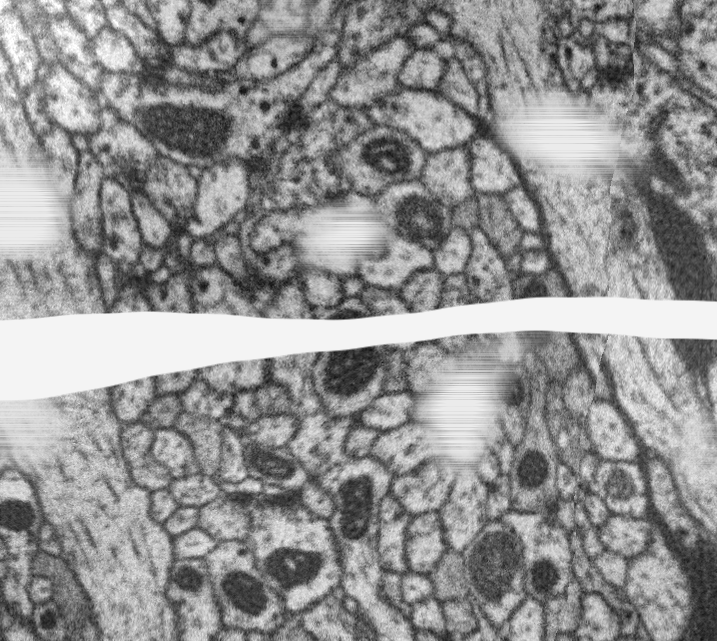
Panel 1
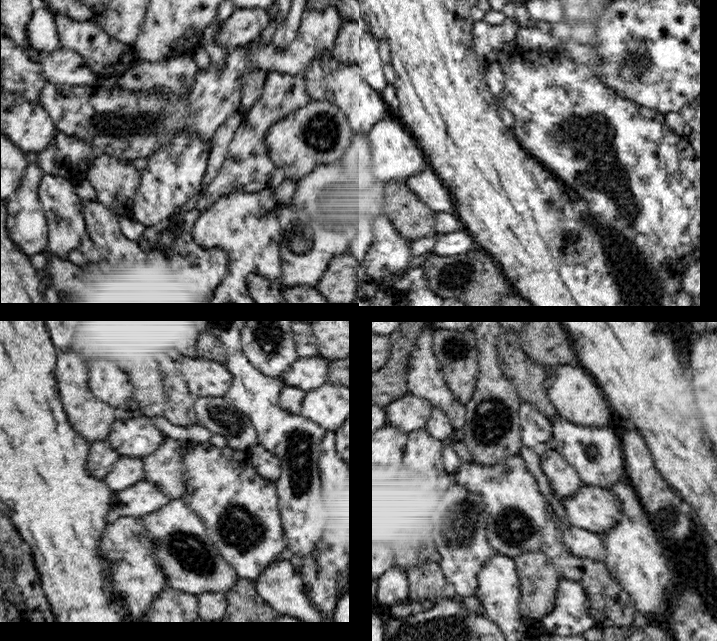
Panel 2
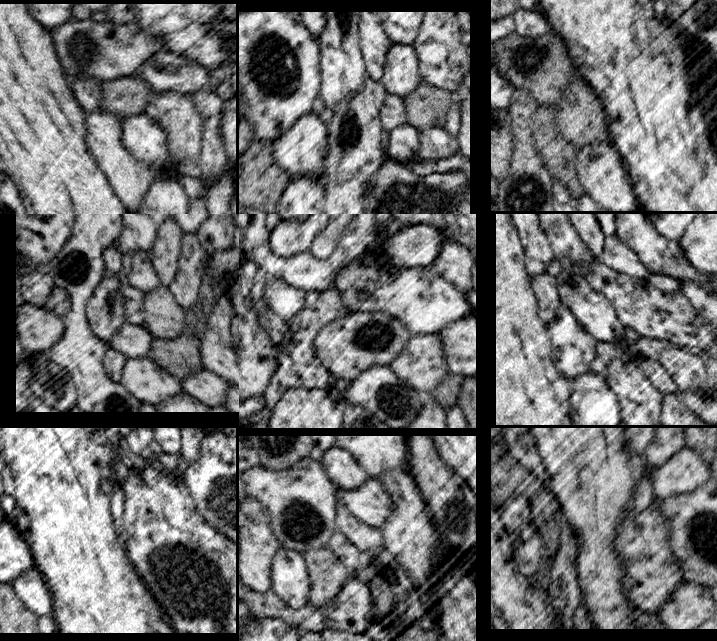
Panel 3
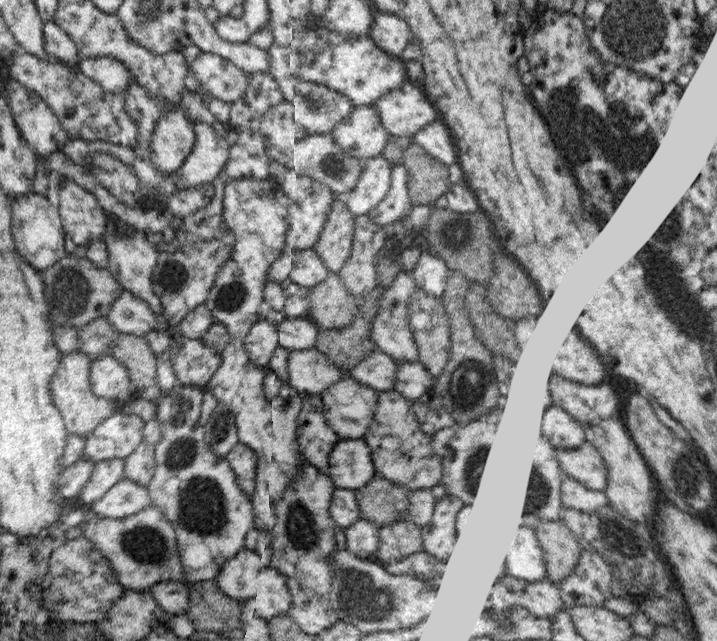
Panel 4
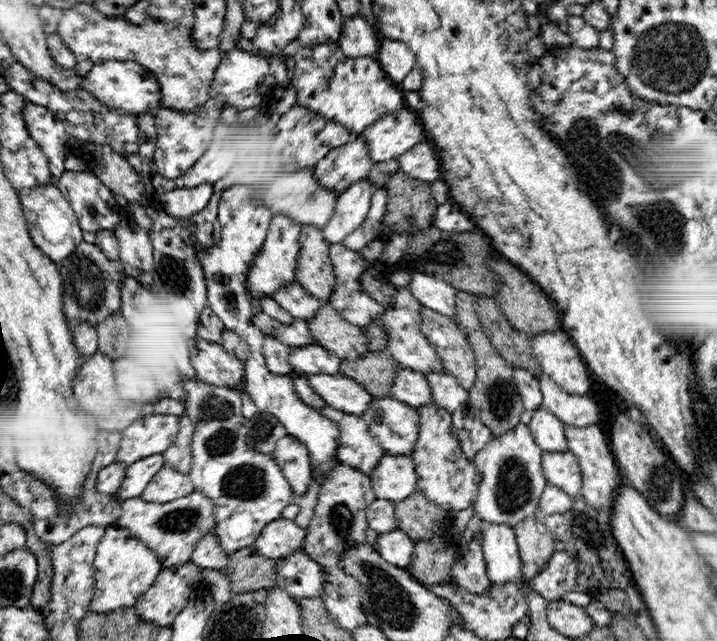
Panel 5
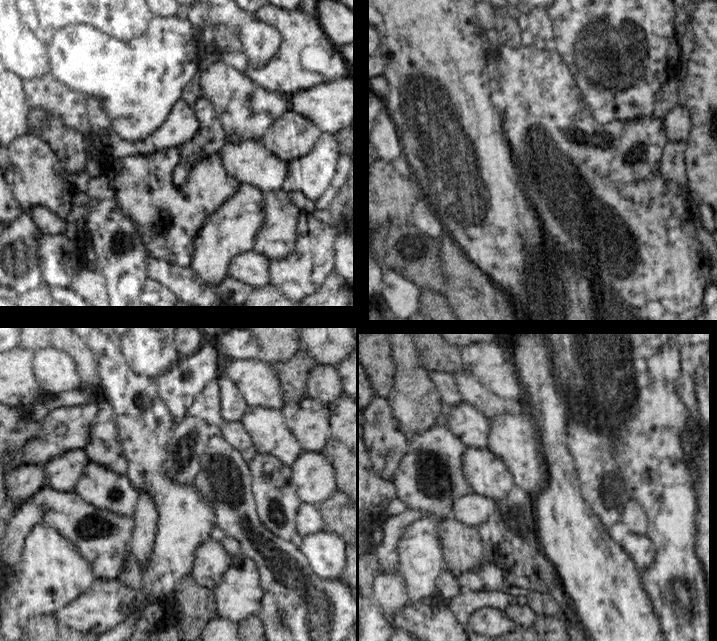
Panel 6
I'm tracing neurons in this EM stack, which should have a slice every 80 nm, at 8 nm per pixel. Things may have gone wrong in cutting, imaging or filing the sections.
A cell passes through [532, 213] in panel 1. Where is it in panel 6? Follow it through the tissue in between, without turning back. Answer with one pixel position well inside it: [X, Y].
[385, 136]

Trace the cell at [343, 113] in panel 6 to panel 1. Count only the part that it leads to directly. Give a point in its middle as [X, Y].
[493, 170]

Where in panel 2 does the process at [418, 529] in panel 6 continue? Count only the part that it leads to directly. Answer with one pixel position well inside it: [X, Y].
[498, 591]

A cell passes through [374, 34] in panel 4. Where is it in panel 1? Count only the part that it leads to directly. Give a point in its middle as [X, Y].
[456, 85]

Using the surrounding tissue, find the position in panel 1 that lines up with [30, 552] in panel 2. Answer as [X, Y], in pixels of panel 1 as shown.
[97, 601]

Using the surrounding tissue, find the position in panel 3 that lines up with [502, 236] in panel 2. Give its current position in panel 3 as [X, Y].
[577, 21]

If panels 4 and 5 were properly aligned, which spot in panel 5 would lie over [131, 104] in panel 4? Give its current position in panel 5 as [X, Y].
[140, 110]

